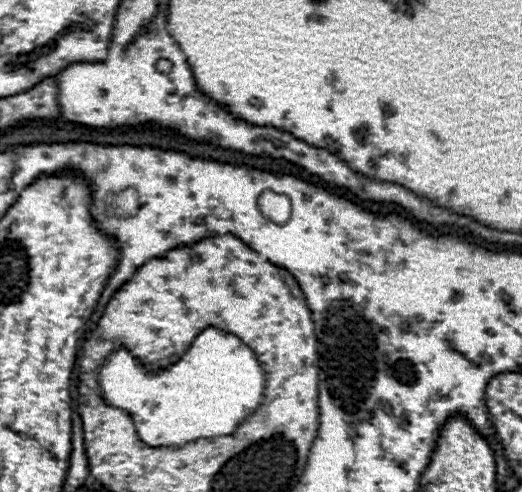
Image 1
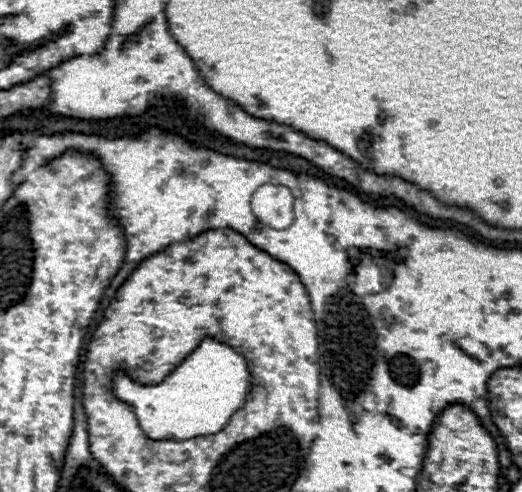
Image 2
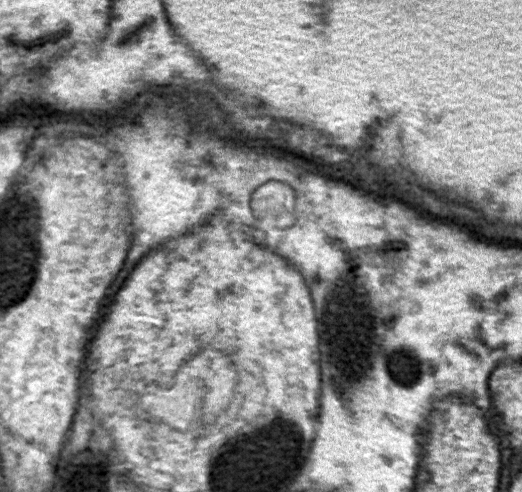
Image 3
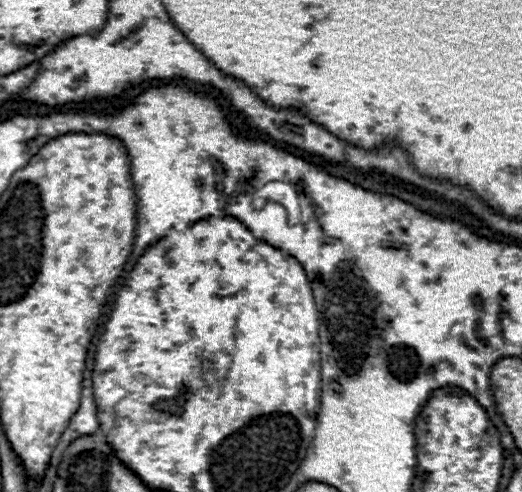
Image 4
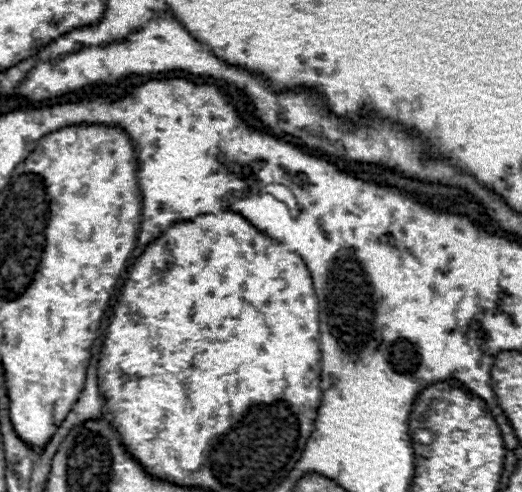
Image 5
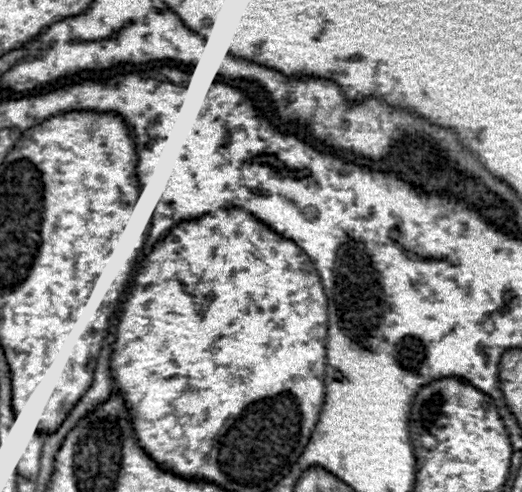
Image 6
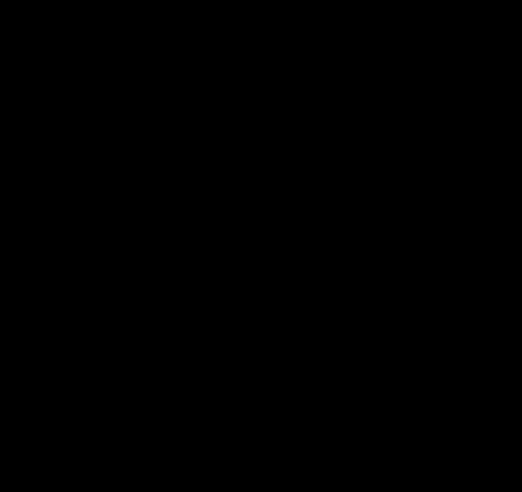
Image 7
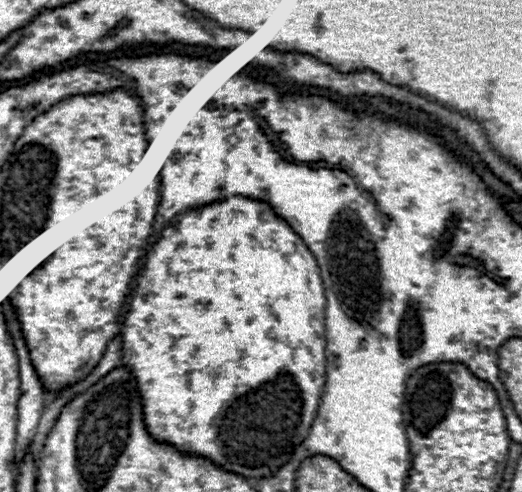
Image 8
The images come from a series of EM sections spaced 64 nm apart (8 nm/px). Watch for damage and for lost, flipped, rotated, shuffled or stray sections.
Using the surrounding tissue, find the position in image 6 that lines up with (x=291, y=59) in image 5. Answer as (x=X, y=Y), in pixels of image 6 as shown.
(x=301, y=64)

